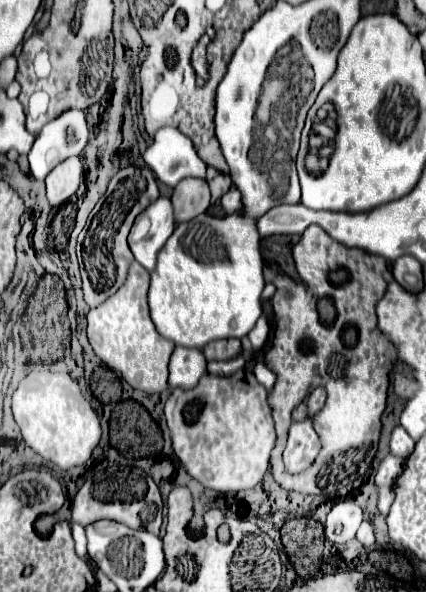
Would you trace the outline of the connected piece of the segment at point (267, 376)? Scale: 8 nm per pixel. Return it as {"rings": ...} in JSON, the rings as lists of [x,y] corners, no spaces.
{"rings":[[[258,361],[258,363],[254,365],[254,375],[256,375],[256,379],[258,379],[260,385],[264,385],[268,391],[272,391],[272,387],[274,387],[274,383],[276,383],[276,375],[274,375],[262,361]]]}

